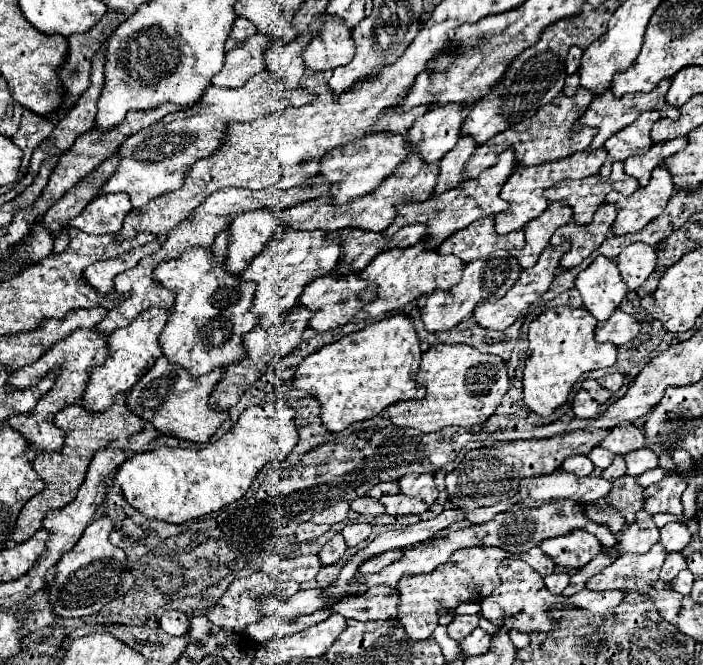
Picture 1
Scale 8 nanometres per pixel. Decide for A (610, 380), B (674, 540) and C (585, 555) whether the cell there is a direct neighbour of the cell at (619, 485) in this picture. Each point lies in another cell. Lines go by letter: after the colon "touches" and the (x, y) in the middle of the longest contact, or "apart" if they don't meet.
A: apart
B: apart
C: apart

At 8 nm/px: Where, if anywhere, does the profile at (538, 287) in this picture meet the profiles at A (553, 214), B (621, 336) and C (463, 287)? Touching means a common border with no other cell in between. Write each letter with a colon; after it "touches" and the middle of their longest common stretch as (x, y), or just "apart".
A: touches (537, 259)
B: apart
C: touches (501, 297)

